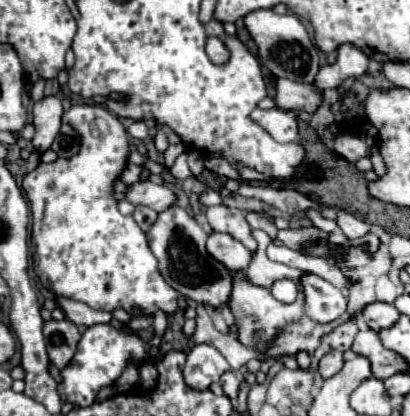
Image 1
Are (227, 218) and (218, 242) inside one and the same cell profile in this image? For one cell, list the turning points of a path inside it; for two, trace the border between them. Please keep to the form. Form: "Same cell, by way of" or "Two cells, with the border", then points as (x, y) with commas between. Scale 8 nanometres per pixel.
Two cells, with the border (213, 232), (229, 233), (229, 235), (232, 235), (235, 239), (241, 241), (241, 243), (243, 243), (243, 245), (252, 254), (254, 254)

